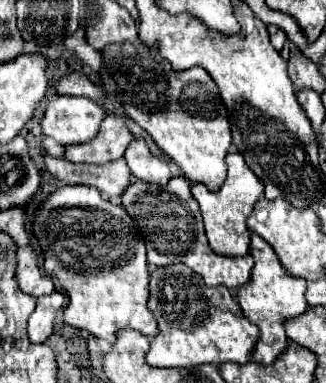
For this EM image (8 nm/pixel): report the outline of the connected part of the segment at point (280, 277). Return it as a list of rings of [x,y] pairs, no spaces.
[[[252,233],[252,237],[250,237],[250,255],[254,257],[254,267],[252,267],[252,273],[250,273],[250,281],[236,289],[236,301],[242,307],[244,315],[254,325],[258,325],[258,329],[260,329],[258,341],[252,349],[252,361],[262,363],[262,365],[270,365],[272,361],[276,361],[278,353],[282,353],[282,349],[286,349],[286,345],[288,345],[288,337],[286,337],[286,331],[284,331],[284,321],[290,319],[290,317],[302,315],[308,307],[306,297],[304,297],[306,281],[290,277],[286,271],[282,271],[282,265],[278,261],[276,253],[256,233]]]

